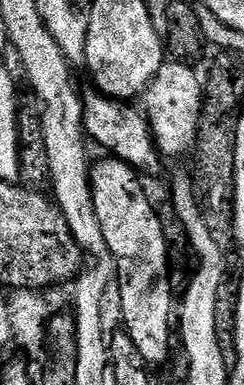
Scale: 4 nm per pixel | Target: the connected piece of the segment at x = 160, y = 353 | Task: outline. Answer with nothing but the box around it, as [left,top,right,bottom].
[91,155,173,367]

